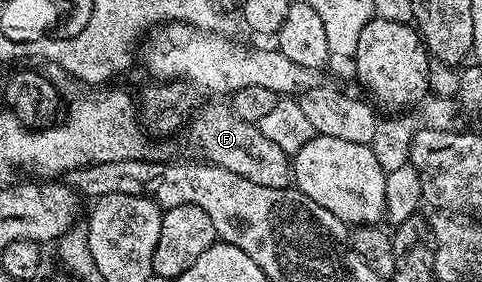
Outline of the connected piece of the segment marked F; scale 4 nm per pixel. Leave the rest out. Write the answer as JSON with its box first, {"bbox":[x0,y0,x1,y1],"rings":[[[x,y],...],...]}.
{"bbox":[189,104,291,188],"rings":[[[203,104],[190,117],[189,127],[191,143],[203,153],[201,156],[209,164],[224,167],[228,171],[232,171],[232,175],[241,175],[243,179],[249,179],[252,183],[260,183],[260,187],[291,188],[291,158],[280,147],[276,147],[276,143],[272,143],[272,139],[267,139],[259,131],[255,122],[240,119],[240,115],[236,115],[230,110],[229,104]]]}

